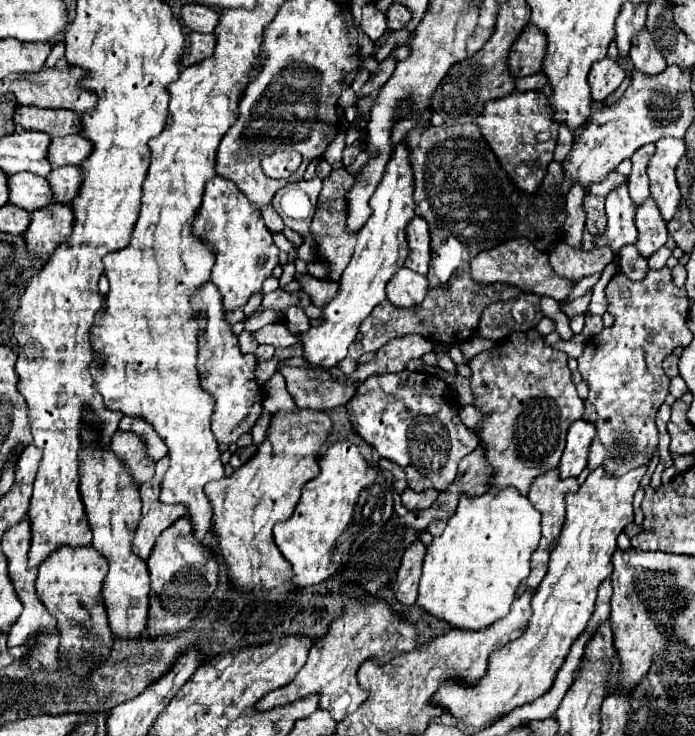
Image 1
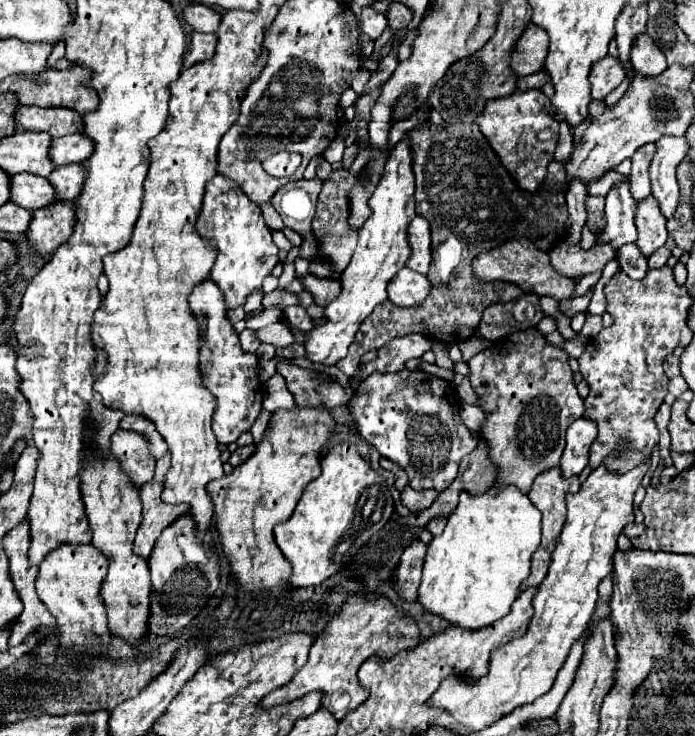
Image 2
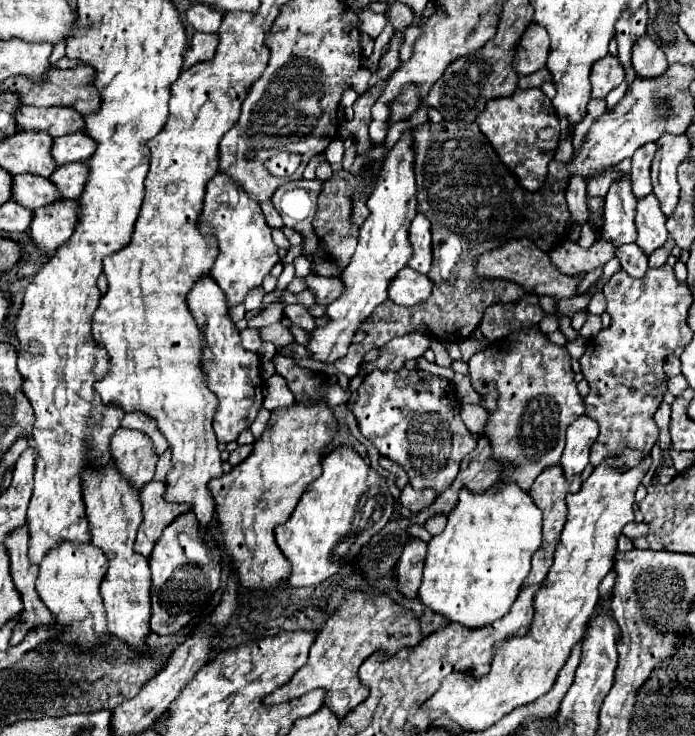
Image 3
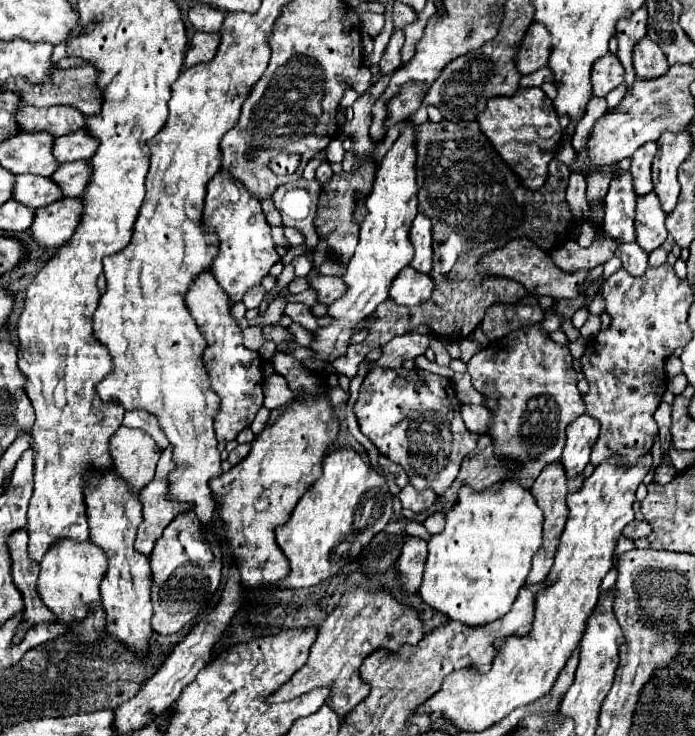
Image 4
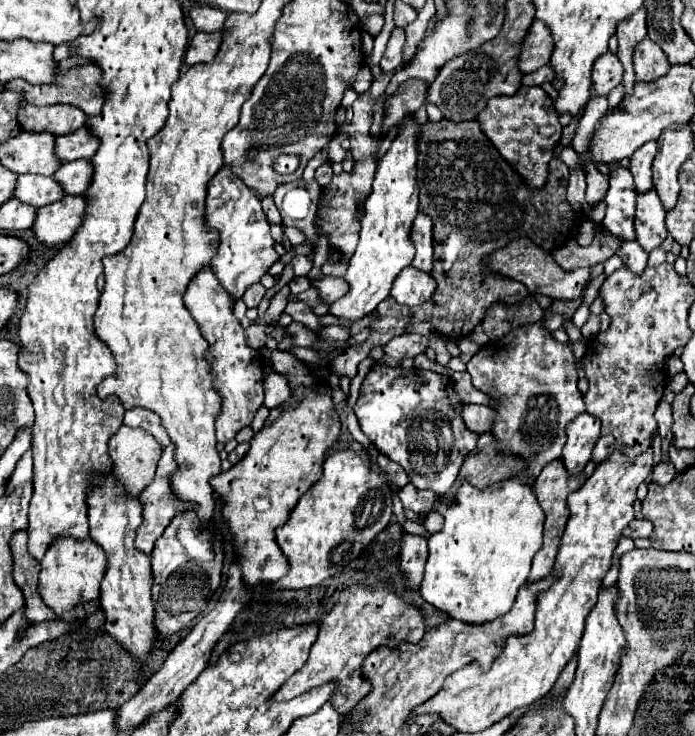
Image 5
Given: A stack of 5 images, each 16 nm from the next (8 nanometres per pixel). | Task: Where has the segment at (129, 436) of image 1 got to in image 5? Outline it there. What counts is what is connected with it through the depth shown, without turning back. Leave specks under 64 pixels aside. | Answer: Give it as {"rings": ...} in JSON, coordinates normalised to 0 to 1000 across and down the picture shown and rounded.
{"rings":[[[176,579],[158,595],[155,614],[164,628],[164,647],[190,674],[199,674],[219,655],[233,609],[213,587]]]}

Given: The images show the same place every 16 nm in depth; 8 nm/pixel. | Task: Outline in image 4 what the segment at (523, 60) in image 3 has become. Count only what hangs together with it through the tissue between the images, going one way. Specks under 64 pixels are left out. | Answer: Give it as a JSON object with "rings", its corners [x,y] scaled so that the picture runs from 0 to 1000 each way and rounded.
{"rings":[[[765,30],[748,57],[748,68],[742,73],[742,95],[754,101],[765,101],[788,87],[788,76],[794,68],[794,54],[788,41],[774,30]]]}

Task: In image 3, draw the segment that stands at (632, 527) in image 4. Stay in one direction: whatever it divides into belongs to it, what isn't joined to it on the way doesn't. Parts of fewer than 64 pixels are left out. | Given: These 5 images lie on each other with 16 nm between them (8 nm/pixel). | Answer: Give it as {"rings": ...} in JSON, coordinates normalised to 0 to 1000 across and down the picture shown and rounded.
{"rings":[[[909,709],[909,712],[904,712],[901,717],[898,717],[898,726],[904,728],[904,731],[918,731],[918,728],[927,728],[927,726],[932,726],[932,715],[927,712],[927,709]]]}

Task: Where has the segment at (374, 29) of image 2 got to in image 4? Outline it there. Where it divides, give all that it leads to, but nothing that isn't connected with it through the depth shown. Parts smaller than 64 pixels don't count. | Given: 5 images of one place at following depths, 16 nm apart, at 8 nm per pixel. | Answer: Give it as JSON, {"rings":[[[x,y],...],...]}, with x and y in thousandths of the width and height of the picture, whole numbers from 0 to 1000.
{"rings":[[[524,16],[518,22],[518,30],[521,30],[521,41],[527,46],[532,46],[532,52],[541,52],[550,38],[553,38],[553,19],[538,19],[538,16]]]}

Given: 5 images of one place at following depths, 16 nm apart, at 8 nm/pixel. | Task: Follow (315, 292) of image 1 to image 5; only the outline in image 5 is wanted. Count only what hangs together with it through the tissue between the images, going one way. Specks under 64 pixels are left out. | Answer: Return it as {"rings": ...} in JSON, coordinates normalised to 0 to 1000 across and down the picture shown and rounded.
{"rings":[[[458,375],[458,378],[443,378],[446,386],[458,394],[460,408],[466,413],[478,413],[483,410],[489,402],[495,402],[501,397],[501,386],[495,378],[483,378],[483,375]]]}

